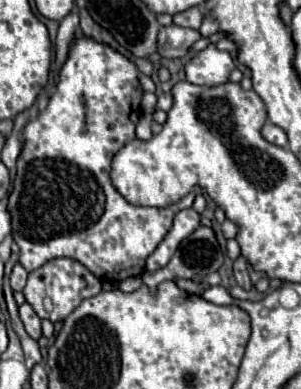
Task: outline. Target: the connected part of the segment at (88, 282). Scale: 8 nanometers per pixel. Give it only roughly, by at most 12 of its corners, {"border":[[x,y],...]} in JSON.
{"border":[[77,259],[29,273],[23,289],[41,319],[65,321],[101,281]]}

